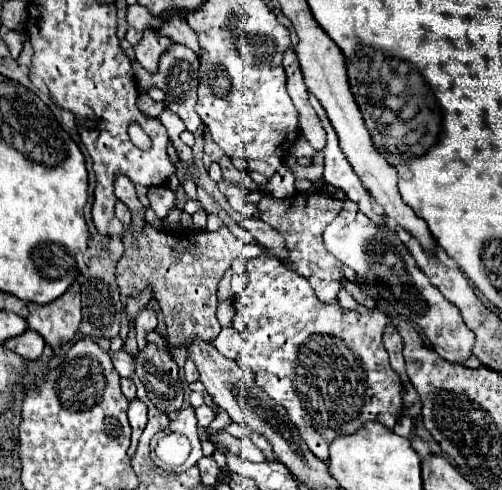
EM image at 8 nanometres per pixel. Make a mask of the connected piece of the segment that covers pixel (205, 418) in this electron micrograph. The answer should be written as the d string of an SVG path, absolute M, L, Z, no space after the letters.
M207 404L199 406L199 408L195 410L195 414L197 414L197 420L199 420L199 426L201 426L201 428L207 428L207 426L213 422L213 418L215 418L213 408L209 408Z

